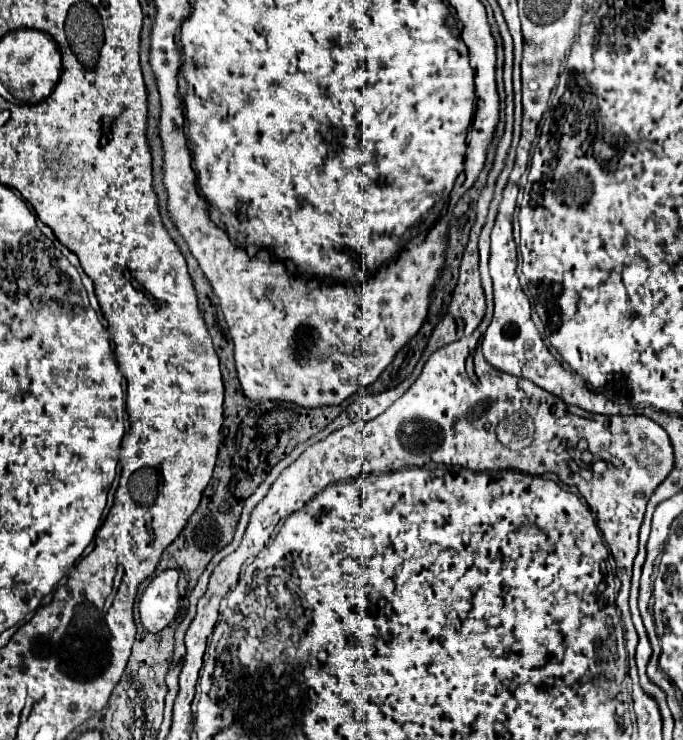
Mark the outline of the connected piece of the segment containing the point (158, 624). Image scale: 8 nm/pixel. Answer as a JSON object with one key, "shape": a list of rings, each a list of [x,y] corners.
{"shape":[[[163,570],[143,590],[139,600],[139,614],[147,632],[157,634],[175,618],[179,610],[177,578],[177,570]]]}

